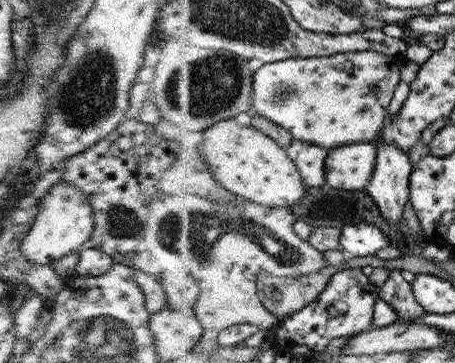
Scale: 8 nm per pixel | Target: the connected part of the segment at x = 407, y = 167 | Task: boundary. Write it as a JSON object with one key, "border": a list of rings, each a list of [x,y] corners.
{"border":[[[382,142],[377,149],[378,166],[367,189],[384,215],[398,225],[406,212],[406,203],[411,201],[411,177],[416,165],[407,151],[392,142]]]}

